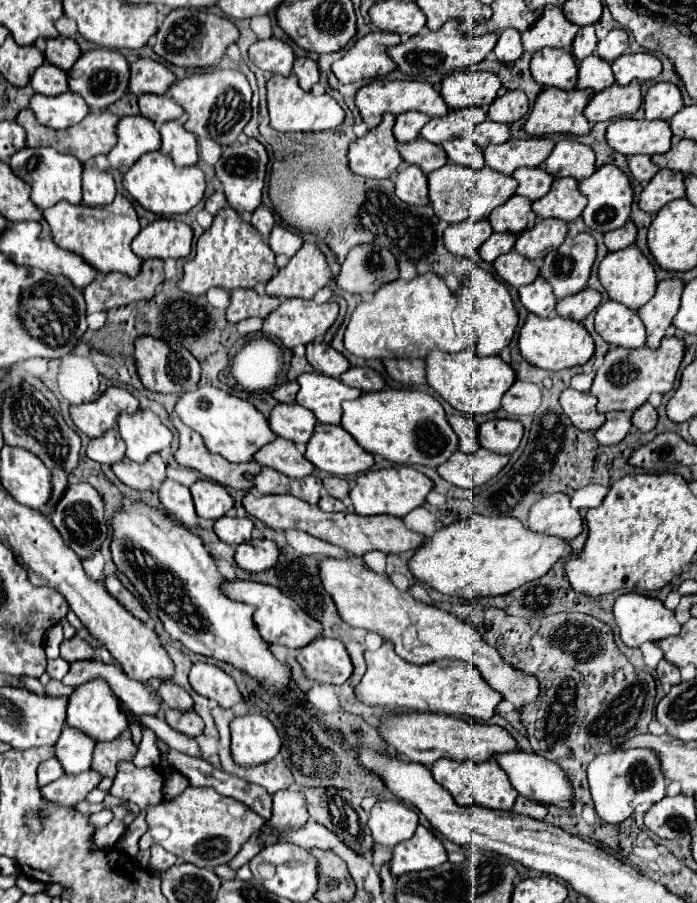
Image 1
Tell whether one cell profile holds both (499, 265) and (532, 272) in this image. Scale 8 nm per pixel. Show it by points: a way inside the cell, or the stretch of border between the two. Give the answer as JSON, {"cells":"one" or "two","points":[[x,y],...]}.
{"cells":"one","points":[[518,280],[528,277]]}

